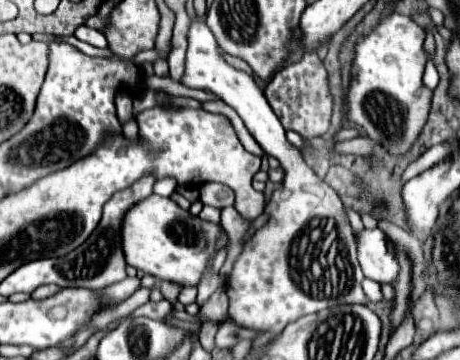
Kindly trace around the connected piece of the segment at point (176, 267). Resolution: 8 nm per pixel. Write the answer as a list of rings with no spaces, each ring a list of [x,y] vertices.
[[[152,194],[136,204],[122,224],[122,246],[126,262],[158,280],[178,282],[178,286],[198,286],[208,260],[216,254],[216,244],[224,236],[222,224],[212,224],[190,216],[170,198]]]

